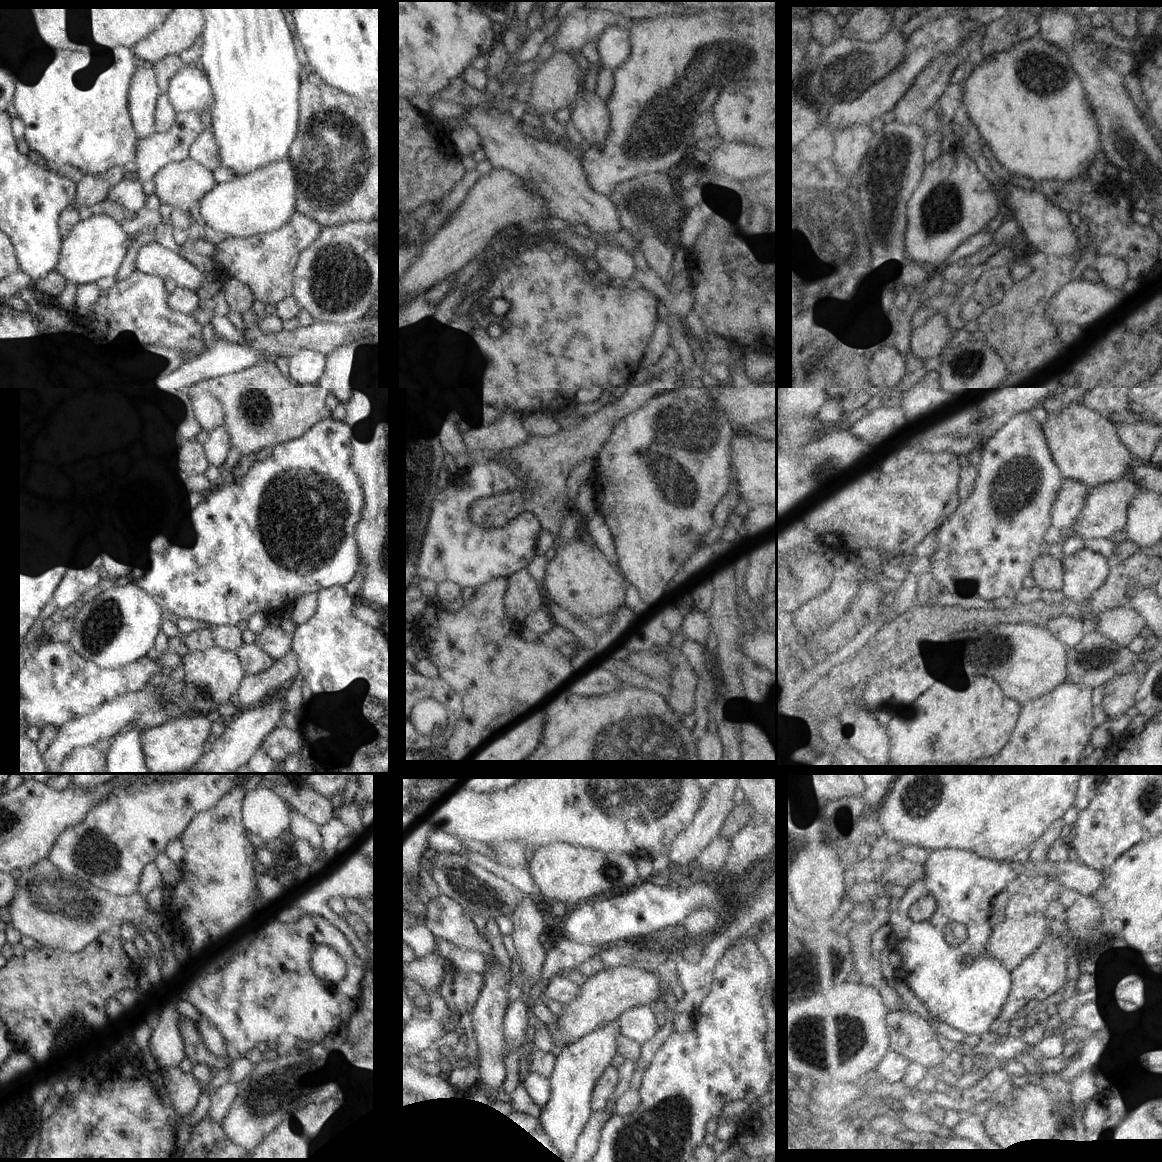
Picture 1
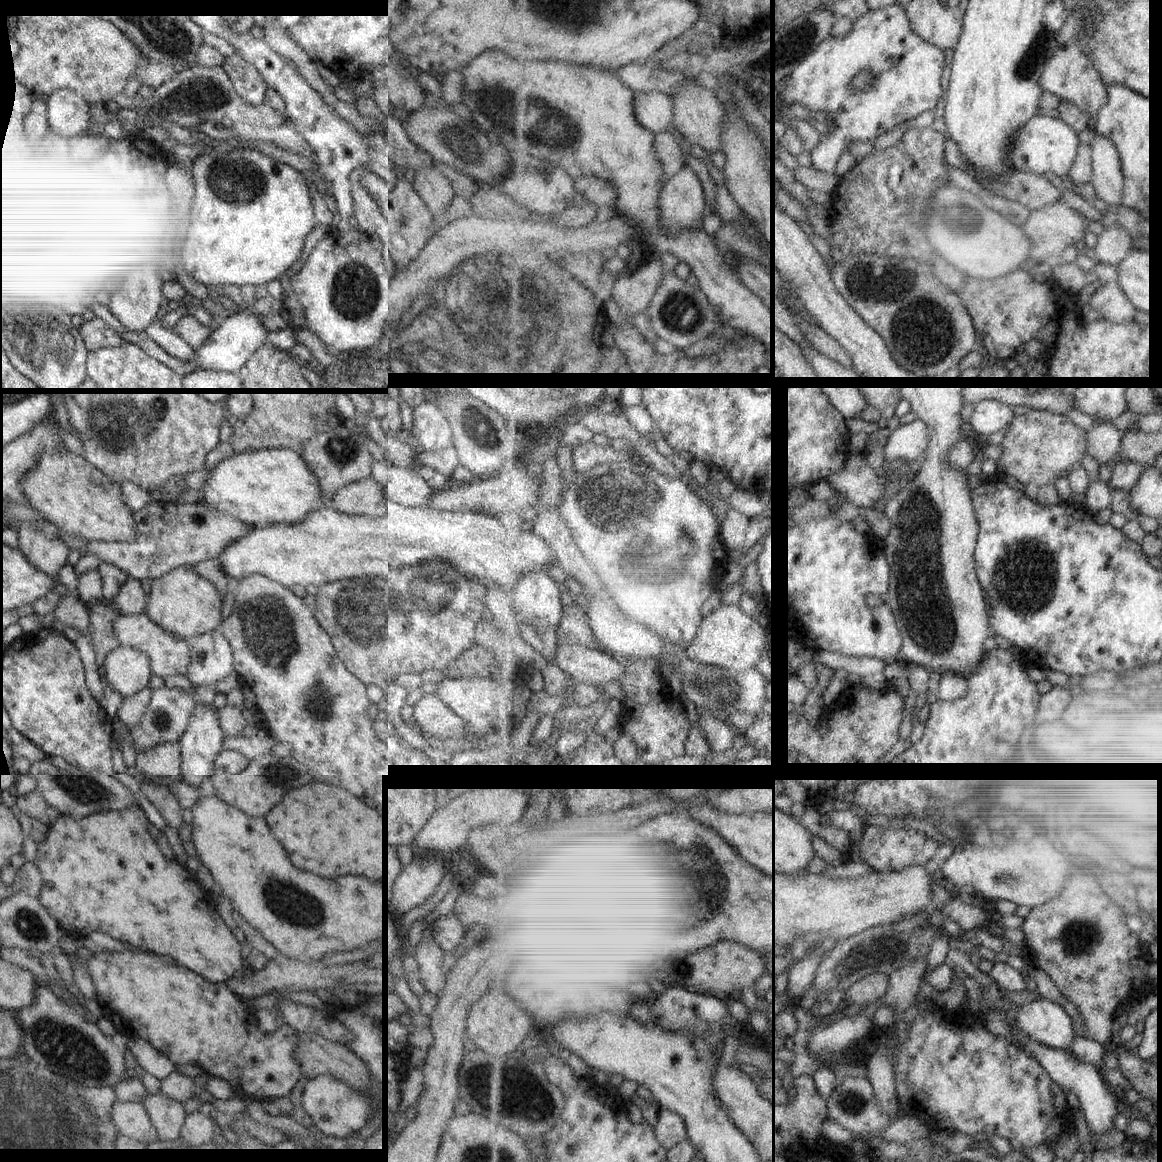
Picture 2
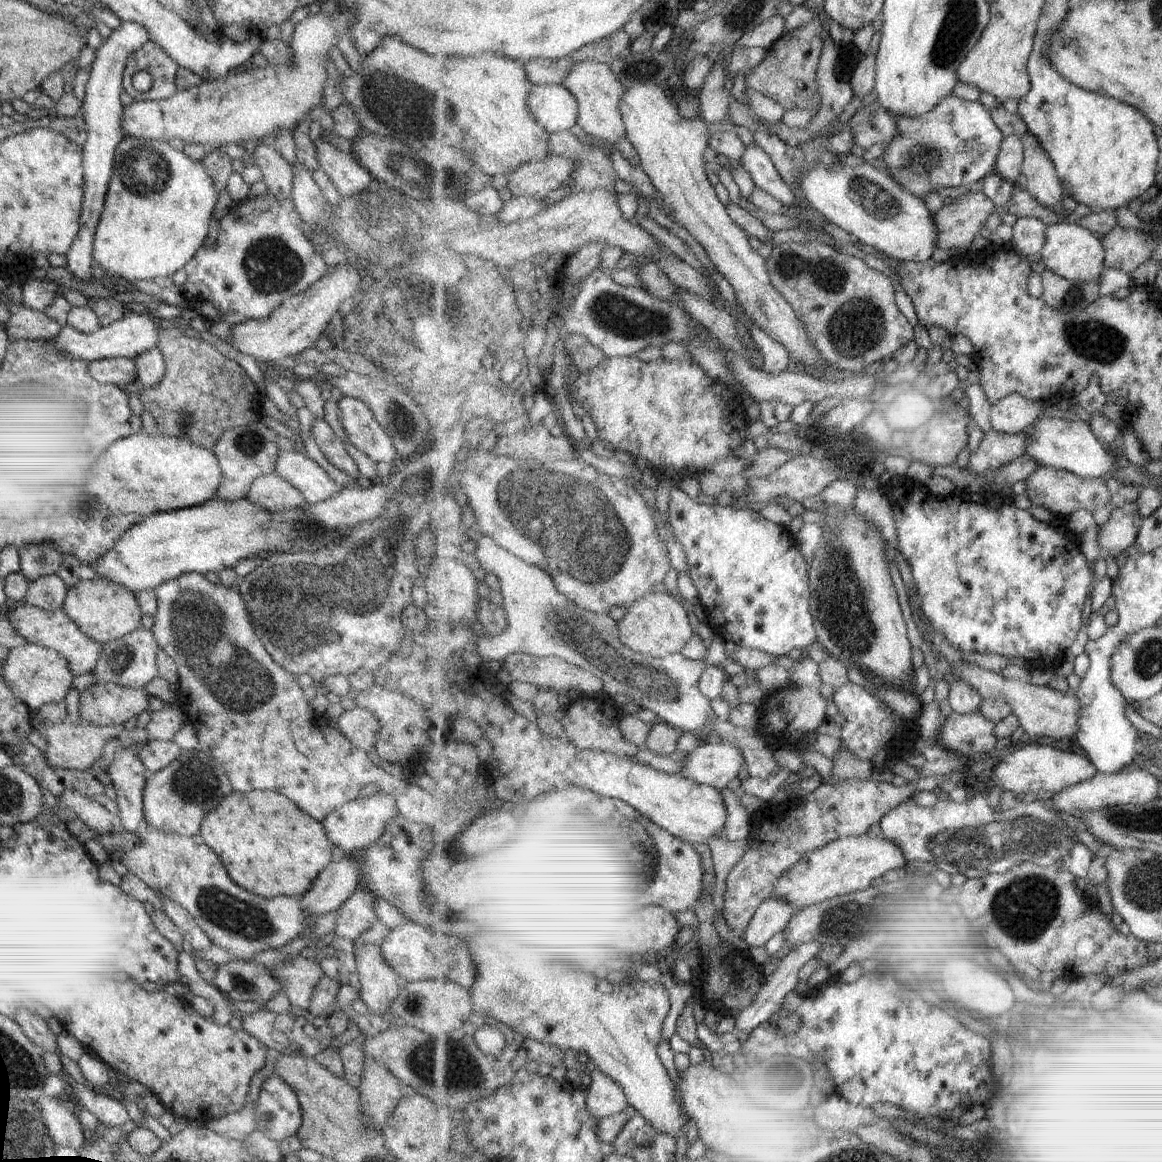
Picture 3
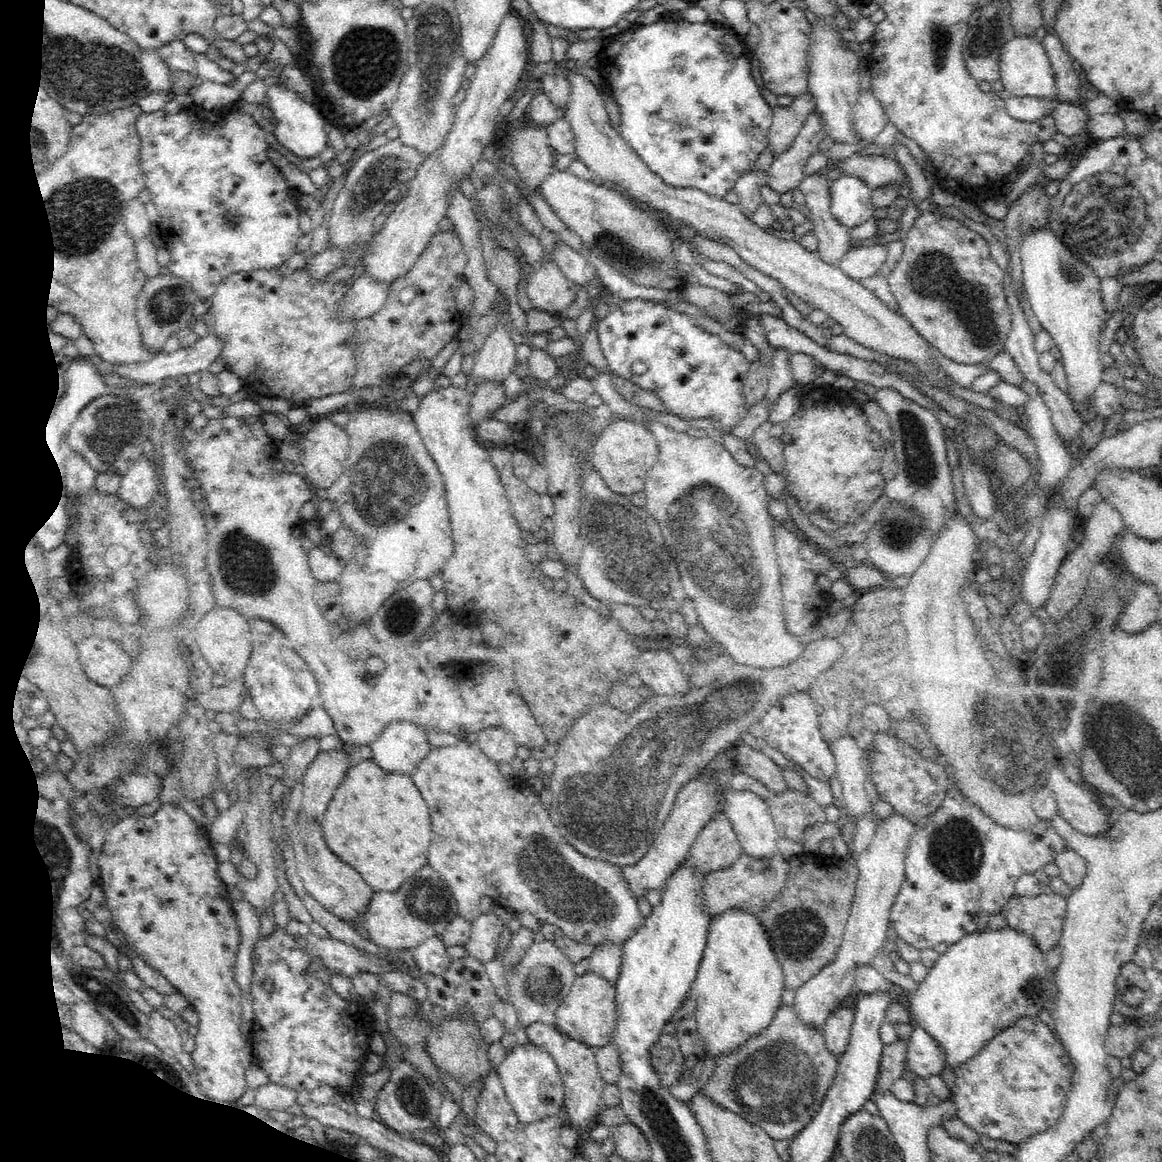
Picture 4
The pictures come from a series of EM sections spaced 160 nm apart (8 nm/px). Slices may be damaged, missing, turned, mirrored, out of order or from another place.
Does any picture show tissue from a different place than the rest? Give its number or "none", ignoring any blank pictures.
none

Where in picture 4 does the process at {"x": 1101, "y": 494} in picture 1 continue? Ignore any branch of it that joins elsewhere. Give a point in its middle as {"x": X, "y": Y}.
{"x": 582, "y": 1088}

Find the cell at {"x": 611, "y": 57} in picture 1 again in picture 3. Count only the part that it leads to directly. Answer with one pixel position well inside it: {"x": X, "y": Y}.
{"x": 553, "y": 106}

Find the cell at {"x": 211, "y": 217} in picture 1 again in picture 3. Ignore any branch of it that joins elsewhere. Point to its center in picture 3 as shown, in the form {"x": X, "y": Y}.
{"x": 865, "y": 200}

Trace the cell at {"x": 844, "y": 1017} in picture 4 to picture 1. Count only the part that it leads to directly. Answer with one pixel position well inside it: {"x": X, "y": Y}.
{"x": 1084, "y": 301}

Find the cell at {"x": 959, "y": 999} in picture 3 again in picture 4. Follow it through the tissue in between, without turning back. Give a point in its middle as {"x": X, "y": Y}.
{"x": 299, "y": 127}

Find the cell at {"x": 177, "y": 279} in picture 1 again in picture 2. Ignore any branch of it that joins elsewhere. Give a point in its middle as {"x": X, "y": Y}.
{"x": 1110, "y": 300}

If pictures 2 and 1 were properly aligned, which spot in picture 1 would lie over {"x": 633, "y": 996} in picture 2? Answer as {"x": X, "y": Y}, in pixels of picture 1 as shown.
{"x": 681, "y": 890}

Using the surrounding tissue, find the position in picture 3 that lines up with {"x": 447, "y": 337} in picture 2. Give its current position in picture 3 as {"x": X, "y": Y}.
{"x": 373, "y": 344}

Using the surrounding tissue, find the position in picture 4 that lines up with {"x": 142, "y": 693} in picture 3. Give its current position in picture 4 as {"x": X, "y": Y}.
{"x": 520, "y": 954}

